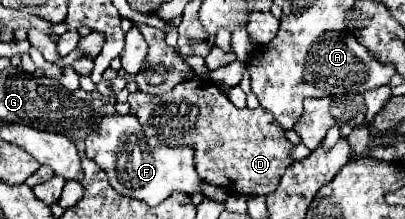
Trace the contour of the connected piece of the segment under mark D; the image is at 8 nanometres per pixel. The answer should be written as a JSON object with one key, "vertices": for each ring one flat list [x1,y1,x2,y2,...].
{"vertices":[[196,75,160,97,136,91,128,97,128,103,148,137,156,137,168,147,194,147,198,175,210,185,230,189,230,193,270,195,276,191,284,169,292,163,292,143,284,137,284,129,278,127,274,115,262,111,262,107,234,107,208,77]]}

